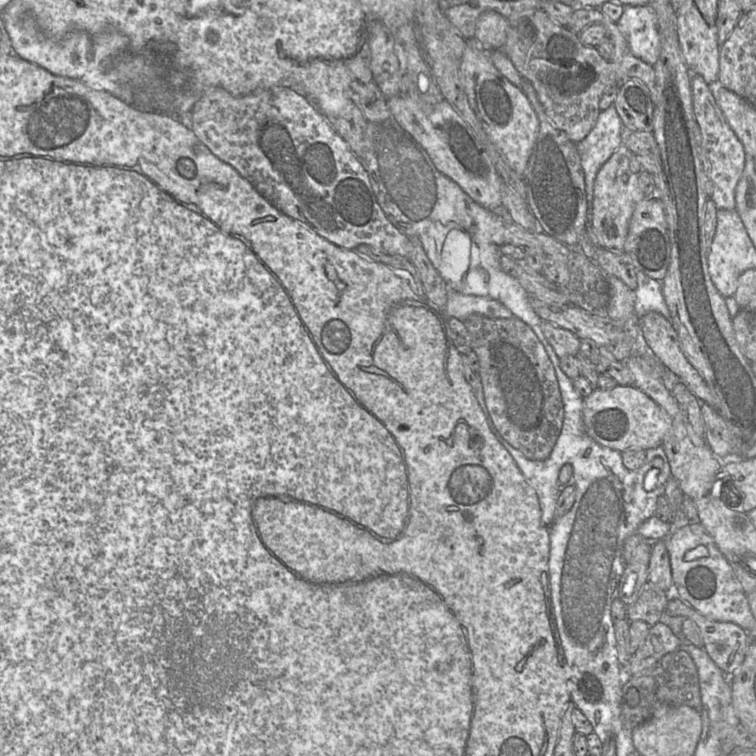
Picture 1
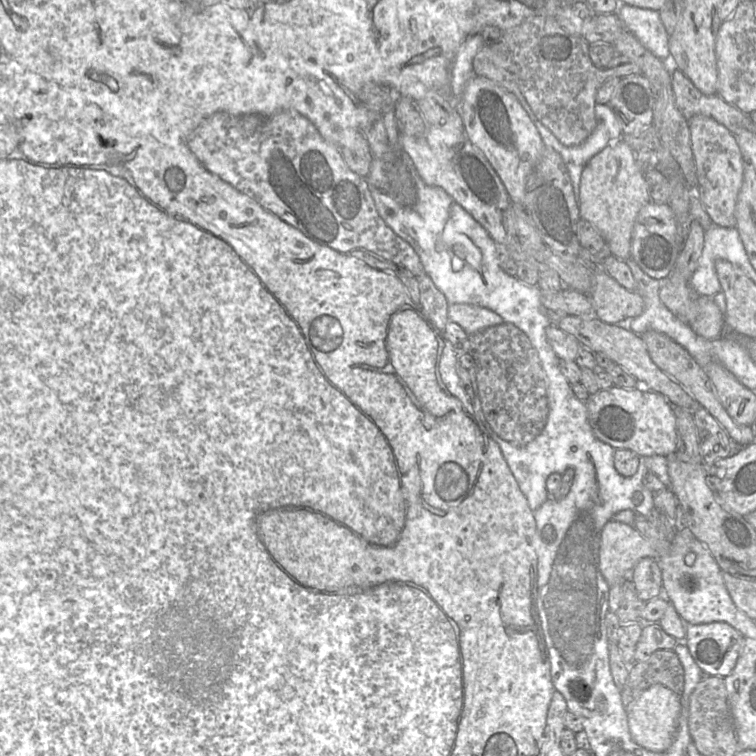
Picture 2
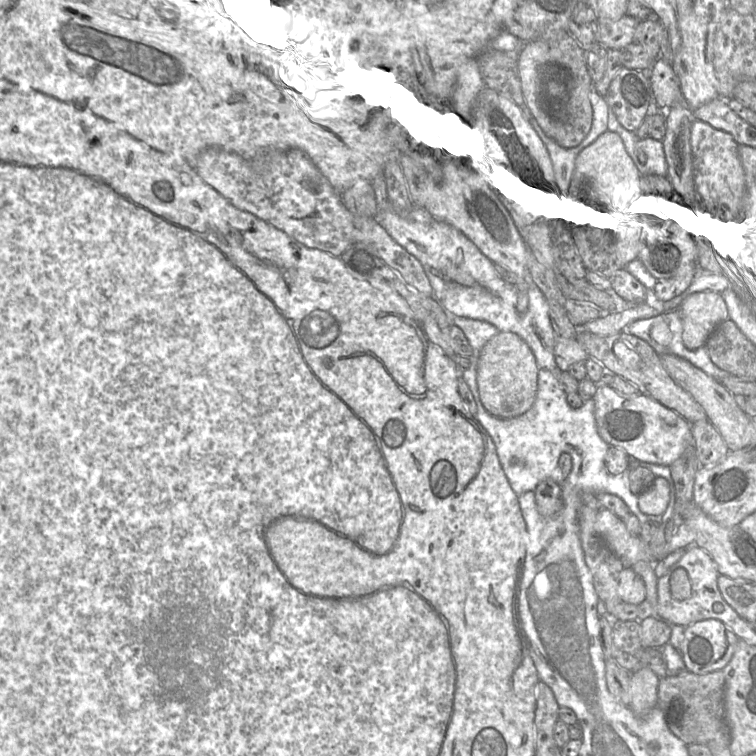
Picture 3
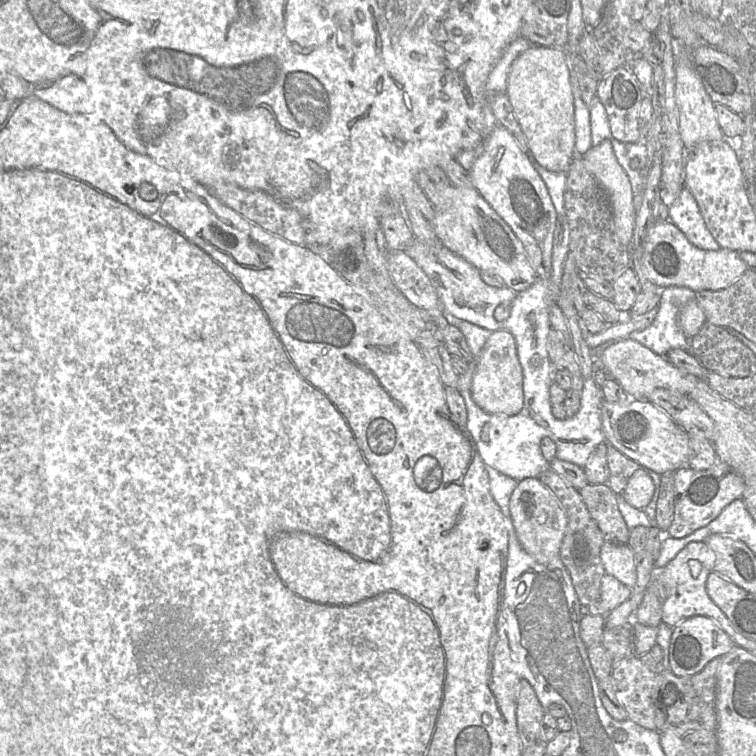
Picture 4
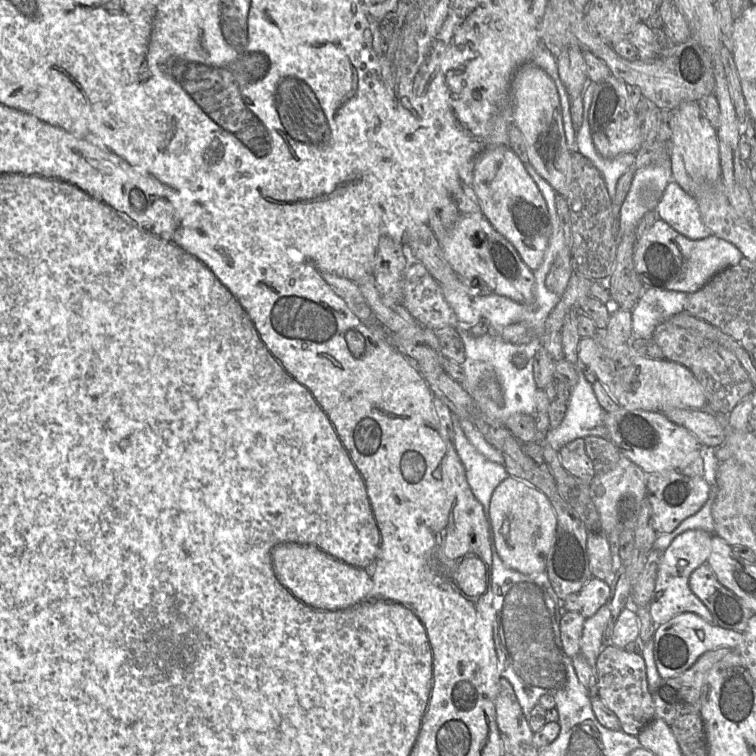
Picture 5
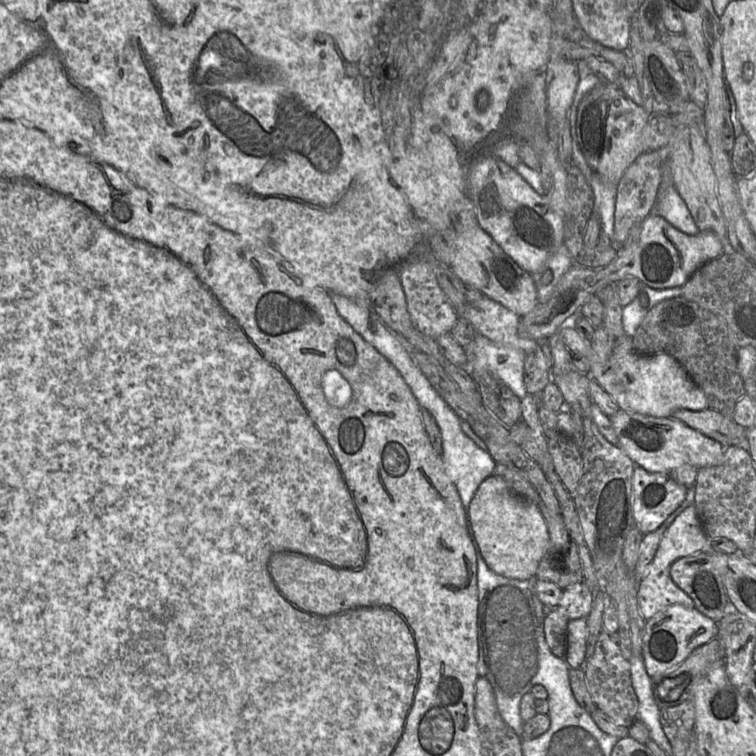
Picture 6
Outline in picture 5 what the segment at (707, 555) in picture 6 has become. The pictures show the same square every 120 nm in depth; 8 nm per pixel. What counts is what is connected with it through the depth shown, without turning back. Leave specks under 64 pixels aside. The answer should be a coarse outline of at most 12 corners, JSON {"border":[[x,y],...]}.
{"border":[[708,563],[689,586],[716,625],[740,633],[754,612]]}

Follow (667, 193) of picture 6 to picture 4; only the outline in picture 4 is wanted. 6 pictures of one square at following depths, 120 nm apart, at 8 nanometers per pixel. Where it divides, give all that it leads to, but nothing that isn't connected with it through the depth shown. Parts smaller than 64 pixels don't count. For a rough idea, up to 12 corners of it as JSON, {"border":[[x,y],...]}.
{"border":[[684,187],[669,218],[696,247],[721,248]]}

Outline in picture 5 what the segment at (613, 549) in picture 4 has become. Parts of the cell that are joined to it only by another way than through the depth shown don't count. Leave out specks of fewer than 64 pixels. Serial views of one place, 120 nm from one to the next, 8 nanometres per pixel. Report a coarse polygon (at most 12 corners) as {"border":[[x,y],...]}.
{"border":[[590,531],[587,550],[593,576],[613,588],[617,573],[608,539]]}

